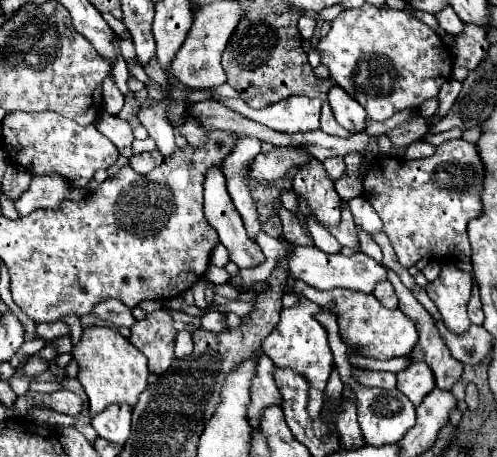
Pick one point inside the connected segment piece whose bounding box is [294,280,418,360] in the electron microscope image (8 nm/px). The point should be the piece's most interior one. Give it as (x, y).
(379, 332)

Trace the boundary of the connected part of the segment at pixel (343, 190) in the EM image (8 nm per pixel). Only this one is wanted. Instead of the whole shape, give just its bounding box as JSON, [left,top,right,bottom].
[336,154,362,200]

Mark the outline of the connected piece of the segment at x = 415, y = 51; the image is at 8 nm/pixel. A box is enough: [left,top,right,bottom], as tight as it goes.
[316,4,452,120]

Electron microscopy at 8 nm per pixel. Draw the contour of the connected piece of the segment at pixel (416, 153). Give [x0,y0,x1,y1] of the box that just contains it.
[404,140,434,160]

